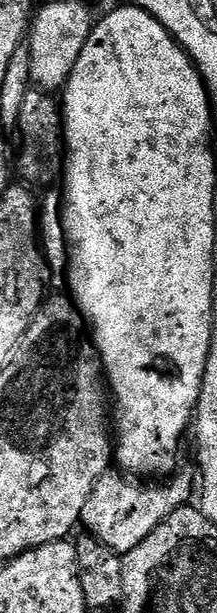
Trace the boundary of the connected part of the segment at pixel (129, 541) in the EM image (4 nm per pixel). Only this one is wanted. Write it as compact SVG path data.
M121 470L103 473L99 482L95 482L95 490L91 490L91 498L87 498L87 506L83 506L81 524L84 531L124 558L172 512L190 503L189 495L195 492L194 481L192 484L187 477L176 476L170 484L161 484L165 482L142 482Z

